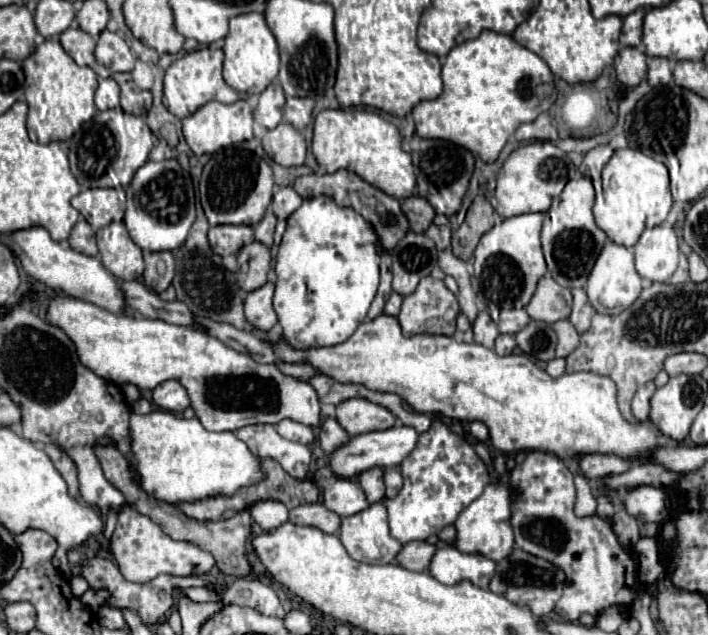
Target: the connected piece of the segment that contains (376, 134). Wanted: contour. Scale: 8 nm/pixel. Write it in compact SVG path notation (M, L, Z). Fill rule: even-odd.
M325 109L313 123L313 155L327 171L349 169L395 199L407 199L415 193L415 173L411 155L401 149L399 129L379 113L367 109Z

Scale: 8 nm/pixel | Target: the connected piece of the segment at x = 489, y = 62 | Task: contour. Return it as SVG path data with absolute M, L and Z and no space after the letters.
M483 31L477 39L463 41L461 45L451 49L443 63L441 75L443 75L443 93L437 99L421 101L413 107L417 135L427 139L455 141L457 145L463 145L471 153L479 155L485 163L497 161L509 135L519 125L533 121L537 115L541 115L545 109L549 109L555 103L553 75L547 63L533 51L519 45L511 35L495 31Z

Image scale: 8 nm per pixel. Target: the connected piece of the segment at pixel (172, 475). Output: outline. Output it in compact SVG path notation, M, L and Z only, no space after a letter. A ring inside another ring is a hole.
M151 411L147 415L131 415L131 467L137 471L135 483L153 495L155 499L177 503L177 501L197 501L213 495L233 495L237 489L253 485L261 479L259 457L255 457L235 433L209 433L203 429L199 419L183 419L171 411Z

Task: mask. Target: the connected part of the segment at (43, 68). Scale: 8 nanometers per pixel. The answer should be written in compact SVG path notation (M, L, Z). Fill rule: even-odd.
M45 39L35 53L23 61L23 71L23 88L29 111L26 126L31 141L65 141L95 115L93 93L97 89L97 75L91 67L79 67L63 51L57 39Z

